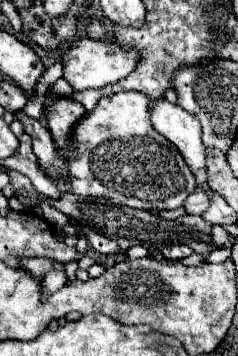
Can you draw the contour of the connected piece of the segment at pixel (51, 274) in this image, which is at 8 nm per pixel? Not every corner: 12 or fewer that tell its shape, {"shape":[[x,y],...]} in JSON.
{"shape":[[48,271],[44,287],[48,291],[60,289],[68,281],[64,271]]}

